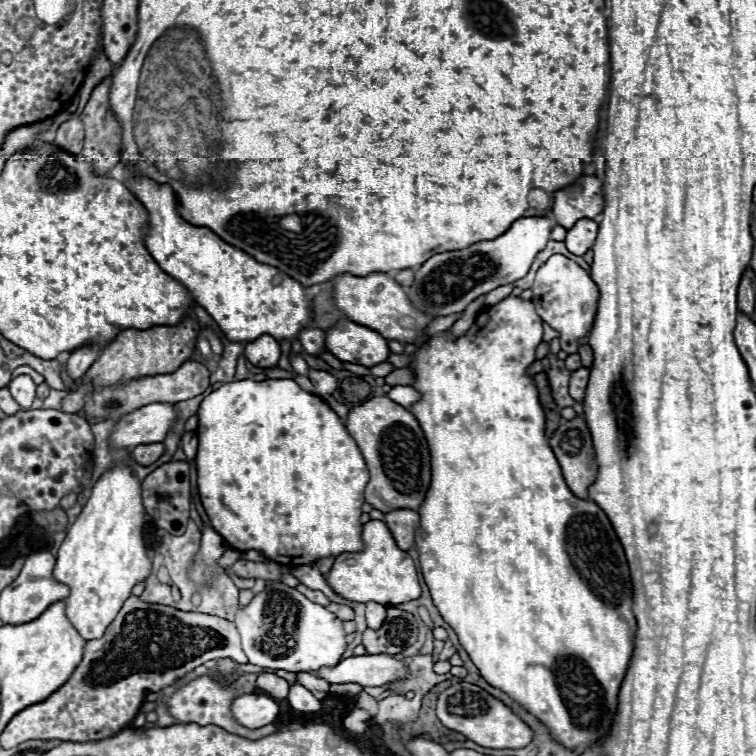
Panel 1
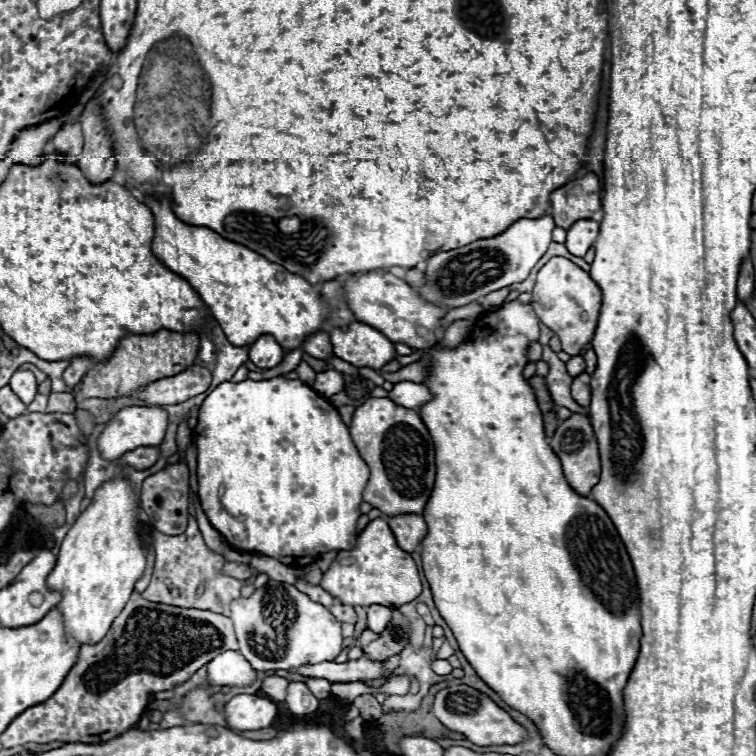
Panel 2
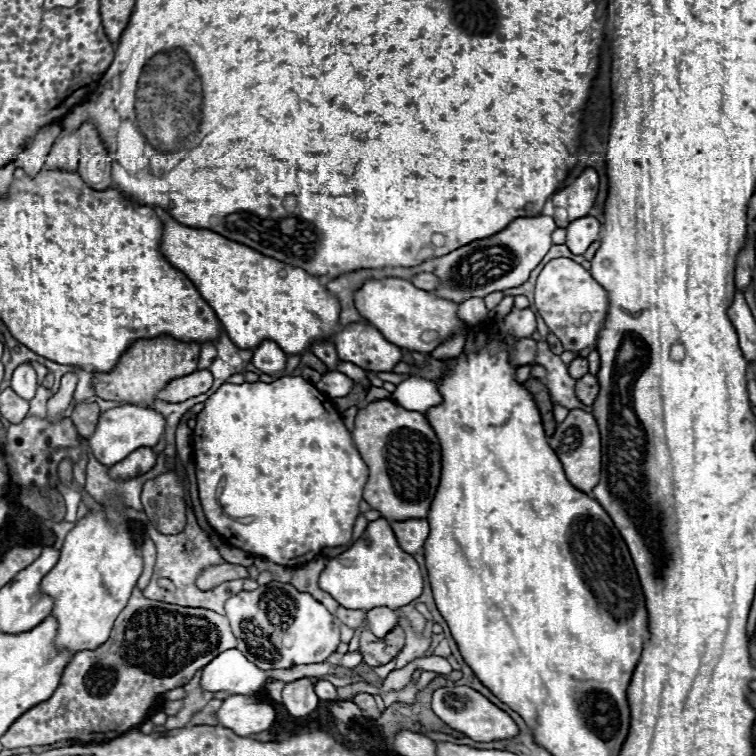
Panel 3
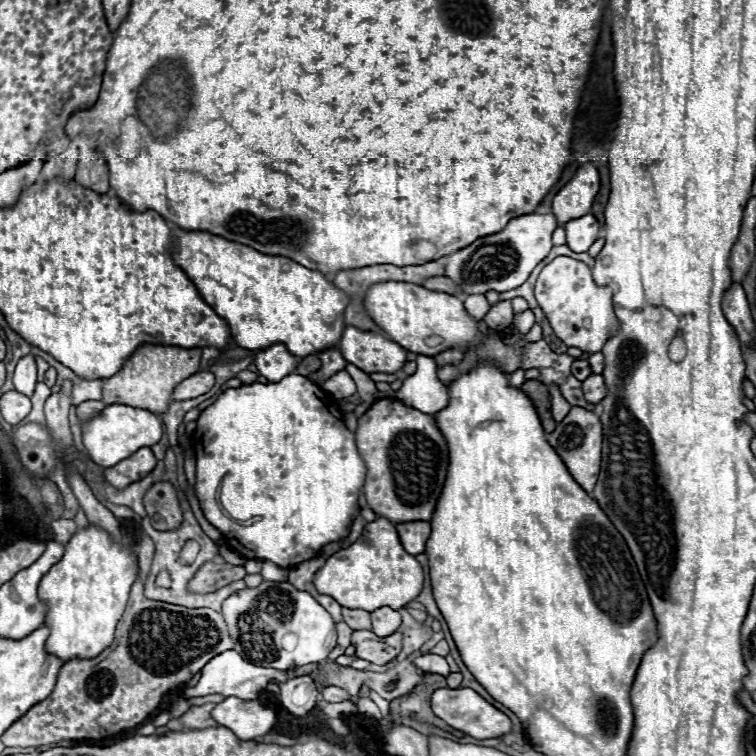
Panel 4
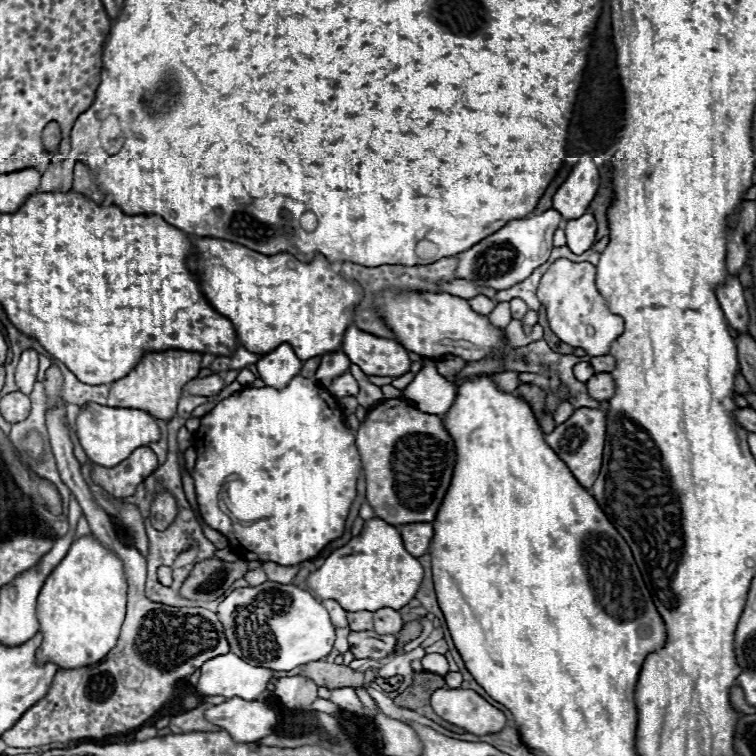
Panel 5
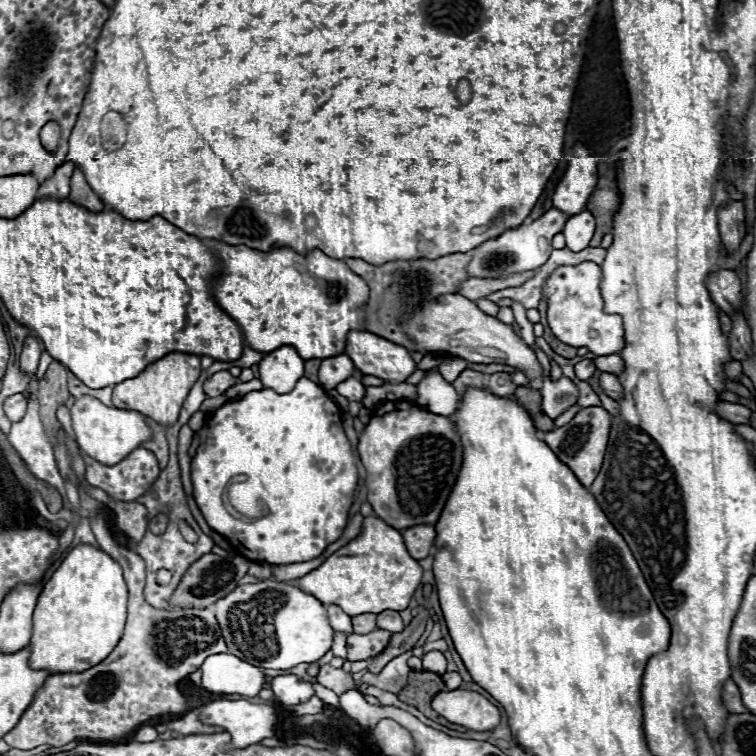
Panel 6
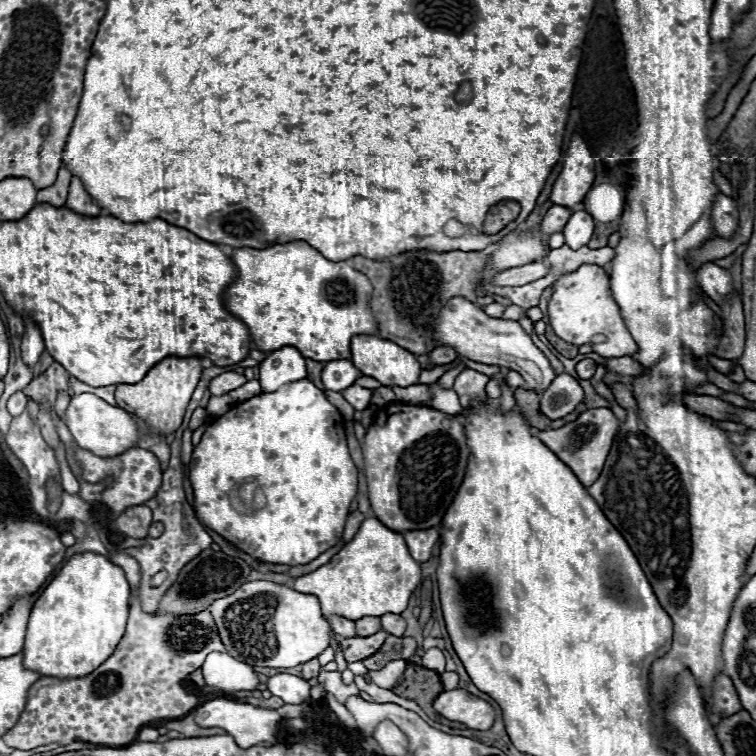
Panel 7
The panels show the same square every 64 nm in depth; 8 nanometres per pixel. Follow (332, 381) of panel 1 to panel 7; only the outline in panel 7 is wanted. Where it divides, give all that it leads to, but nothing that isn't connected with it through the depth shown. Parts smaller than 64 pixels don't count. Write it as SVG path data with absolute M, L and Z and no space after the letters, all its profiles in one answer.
M352 384L352 386L348 386L348 388L342 390L342 396L344 396L356 410L364 410L364 408L368 406L368 402L370 402L372 392L370 392L368 388L362 388L362 386L358 386L358 384Z

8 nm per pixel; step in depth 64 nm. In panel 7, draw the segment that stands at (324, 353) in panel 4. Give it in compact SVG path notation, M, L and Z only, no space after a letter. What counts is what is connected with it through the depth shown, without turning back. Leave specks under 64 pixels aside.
M330 360L324 364L322 382L326 390L340 392L344 386L350 386L358 378L358 370L350 360Z

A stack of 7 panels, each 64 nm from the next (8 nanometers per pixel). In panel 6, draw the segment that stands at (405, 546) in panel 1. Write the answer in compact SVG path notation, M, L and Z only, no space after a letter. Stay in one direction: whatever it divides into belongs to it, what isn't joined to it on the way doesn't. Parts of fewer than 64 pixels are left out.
M422 524L422 526L410 526L410 528L404 528L400 530L402 536L404 536L404 542L406 542L406 548L408 552L416 558L416 560L422 560L428 556L430 548L432 548L432 542L434 542L434 526L428 526L428 524Z

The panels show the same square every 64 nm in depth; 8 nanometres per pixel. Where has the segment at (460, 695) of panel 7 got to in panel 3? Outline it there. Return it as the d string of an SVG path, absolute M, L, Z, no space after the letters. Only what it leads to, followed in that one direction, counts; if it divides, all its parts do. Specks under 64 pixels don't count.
M446 686L446 688L436 690L432 698L432 710L444 724L466 734L474 742L510 740L518 736L516 722L506 712L502 712L498 706L494 706L486 696L482 696L480 692L468 686Z

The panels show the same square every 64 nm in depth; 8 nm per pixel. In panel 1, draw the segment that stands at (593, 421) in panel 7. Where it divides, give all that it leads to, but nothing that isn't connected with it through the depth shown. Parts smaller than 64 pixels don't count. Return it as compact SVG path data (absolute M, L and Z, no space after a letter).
M574 418L560 424L550 438L550 446L562 466L568 488L578 498L588 498L588 486L596 476L596 462L590 430L584 418Z

